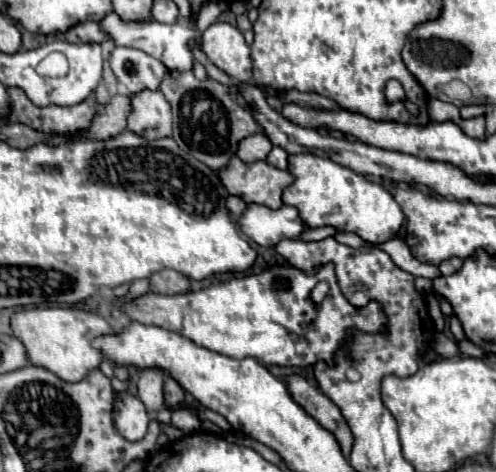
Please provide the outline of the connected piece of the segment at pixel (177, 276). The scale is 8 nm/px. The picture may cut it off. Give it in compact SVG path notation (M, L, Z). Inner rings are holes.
M173 269L157 271L149 277L149 281L151 281L151 291L161 293L161 295L175 295L175 293L191 291L191 279Z

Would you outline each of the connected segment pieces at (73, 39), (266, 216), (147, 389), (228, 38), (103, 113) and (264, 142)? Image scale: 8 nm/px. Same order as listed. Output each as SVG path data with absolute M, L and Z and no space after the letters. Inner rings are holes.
M83 21L83 23L75 23L73 27L69 27L63 37L69 41L69 43L87 43L87 41L93 41L93 43L101 43L105 39L109 39L99 23L95 21Z
M249 203L241 217L235 217L239 231L257 245L277 245L281 239L297 239L303 231L297 209L283 205L281 209L269 209L265 205Z
M145 369L137 381L137 395L149 413L163 409L163 373L159 369Z
M213 23L201 35L201 51L207 59L231 75L233 81L245 83L253 79L249 45L243 33L229 23Z
M115 95L109 103L99 111L95 117L91 129L87 131L89 139L111 139L125 131L125 119L129 113L129 97L127 95Z
M259 131L255 135L245 137L245 141L241 141L241 145L237 147L237 157L241 157L243 161L259 161L265 159L267 153L271 151L271 141Z

